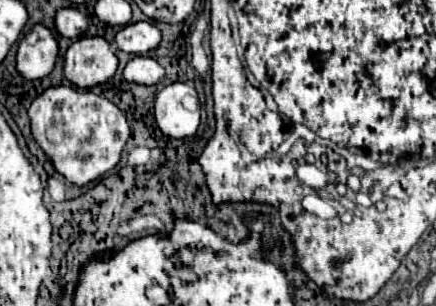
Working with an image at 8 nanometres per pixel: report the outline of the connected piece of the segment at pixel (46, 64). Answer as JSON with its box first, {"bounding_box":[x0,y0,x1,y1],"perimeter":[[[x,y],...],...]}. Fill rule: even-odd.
{"bounding_box":[16,25,58,81],"perimeter":[[[34,25],[18,45],[16,69],[28,81],[42,79],[54,69],[56,57],[58,43],[52,33],[44,25]]]}

